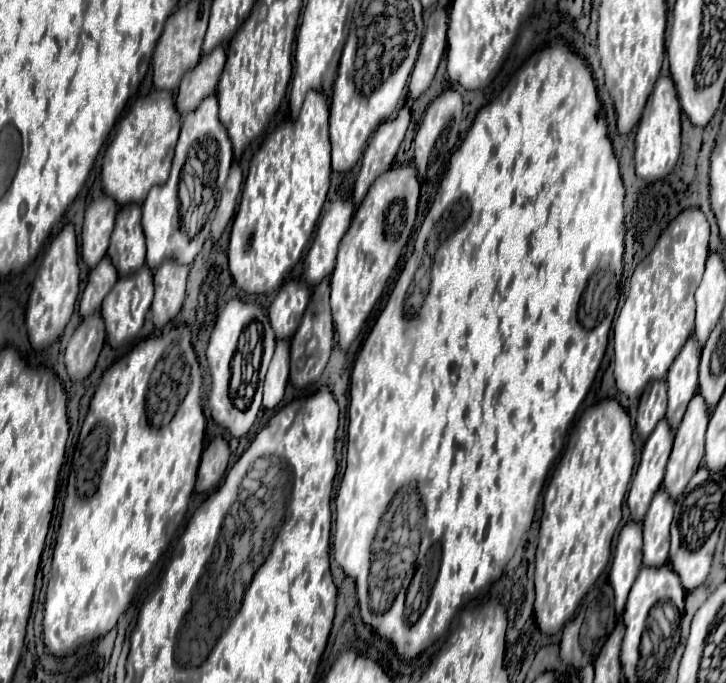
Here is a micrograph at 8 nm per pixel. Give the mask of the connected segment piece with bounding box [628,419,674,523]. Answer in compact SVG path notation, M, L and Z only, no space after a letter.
M662 419L644 445L642 461L632 481L630 495L628 495L630 517L636 523L642 523L656 489L660 489L662 485L664 469L666 469L666 463L672 451L672 439L674 437L672 437L670 425Z

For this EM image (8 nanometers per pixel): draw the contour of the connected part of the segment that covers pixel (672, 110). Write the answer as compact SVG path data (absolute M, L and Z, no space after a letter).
M660 77L656 81L656 87L646 103L646 109L642 113L642 119L636 129L636 175L648 181L664 179L672 173L676 167L676 161L680 157L680 103L676 95L674 81L670 77Z

